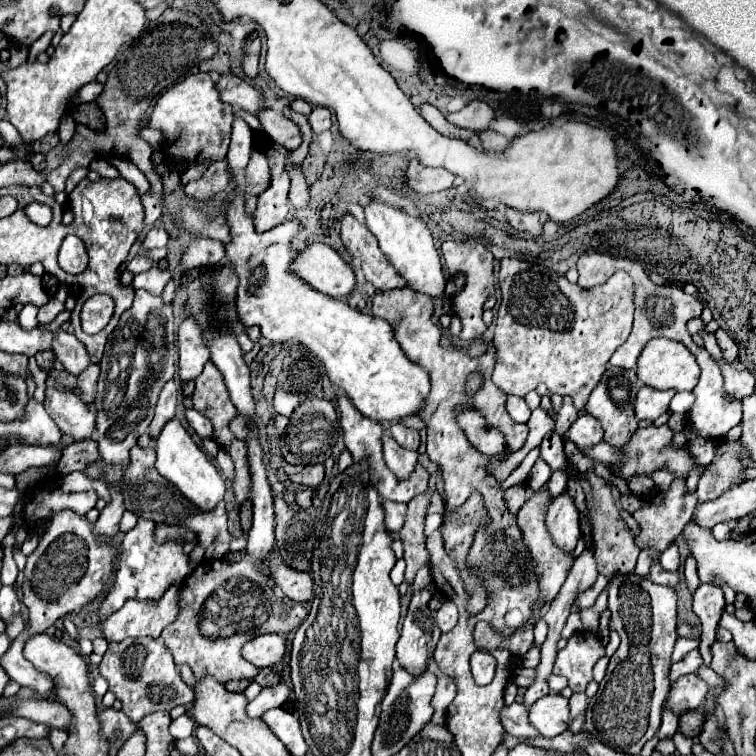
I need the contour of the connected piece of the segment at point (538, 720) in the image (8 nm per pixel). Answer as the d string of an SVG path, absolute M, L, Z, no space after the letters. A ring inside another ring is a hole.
M546 695L532 705L530 725L544 737L556 737L566 731L568 713L568 699L562 695Z

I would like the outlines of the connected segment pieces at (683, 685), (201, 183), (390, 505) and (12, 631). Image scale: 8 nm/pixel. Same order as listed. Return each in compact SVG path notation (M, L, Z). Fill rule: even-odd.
M682 675L672 683L666 709L674 715L684 715L686 711L694 711L702 705L708 685L698 675Z
M216 161L214 165L210 165L204 175L196 181L190 181L184 187L184 193L190 195L194 201L210 201L216 193L224 191L230 183L228 177L228 169L226 169L226 161Z
M384 501L382 509L384 509L384 525L386 525L386 529L398 533L400 527L404 525L406 505L404 503L396 503L396 501Z
M16 615L16 619L12 619L6 627L6 632L10 639L14 640L26 627L26 621L22 619L22 615Z

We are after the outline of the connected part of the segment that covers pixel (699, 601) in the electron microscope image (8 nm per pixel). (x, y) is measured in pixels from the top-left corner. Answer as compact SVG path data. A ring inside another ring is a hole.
M700 585L694 593L694 613L698 615L702 623L702 643L700 653L705 665L712 660L710 647L716 639L716 627L720 621L720 615L724 611L724 593L720 587L714 585Z

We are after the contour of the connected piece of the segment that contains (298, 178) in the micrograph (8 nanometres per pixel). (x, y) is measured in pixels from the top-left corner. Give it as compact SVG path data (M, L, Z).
M288 163L286 165L286 173L290 177L290 193L288 193L288 199L290 199L290 205L292 207L306 207L308 205L308 183L304 179L304 173L302 173L302 167L294 165L294 163Z

